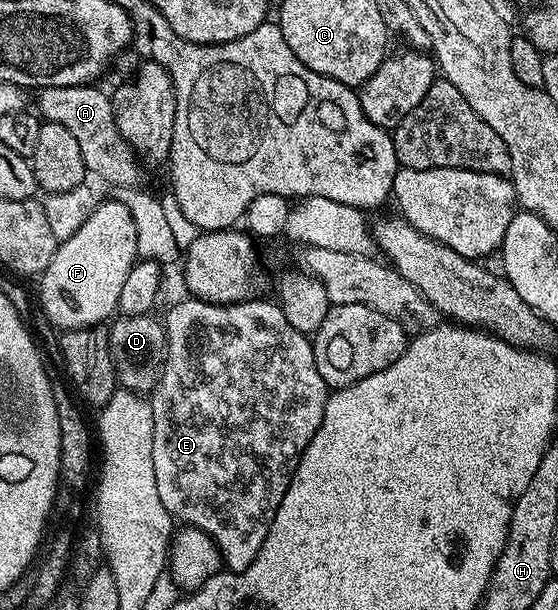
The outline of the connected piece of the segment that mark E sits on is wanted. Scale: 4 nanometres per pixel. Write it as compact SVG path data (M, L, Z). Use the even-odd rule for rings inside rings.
M265 298L240 300L237 304L211 304L205 300L187 299L178 301L169 310L168 317L162 320L164 367L160 370L160 381L150 393L154 414L154 482L158 482L158 498L162 498L162 506L166 506L173 518L181 525L205 532L216 544L223 567L229 572L241 572L258 558L258 550L262 550L262 542L266 542L270 522L274 522L274 514L278 514L278 506L288 492L300 455L314 438L318 426L322 426L330 389L322 374L318 374L312 340L286 322L286 314L282 314L279 303L272 301L271 304Z

